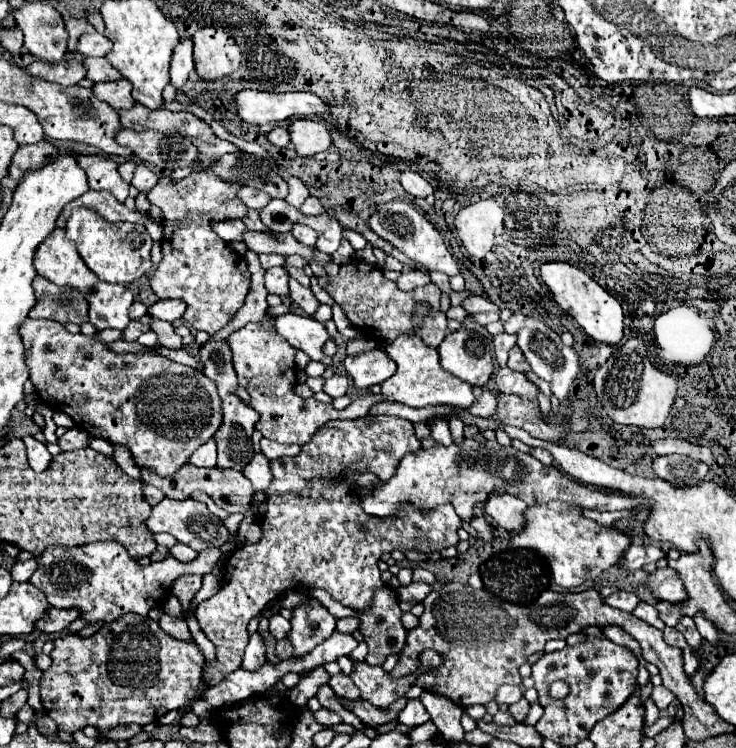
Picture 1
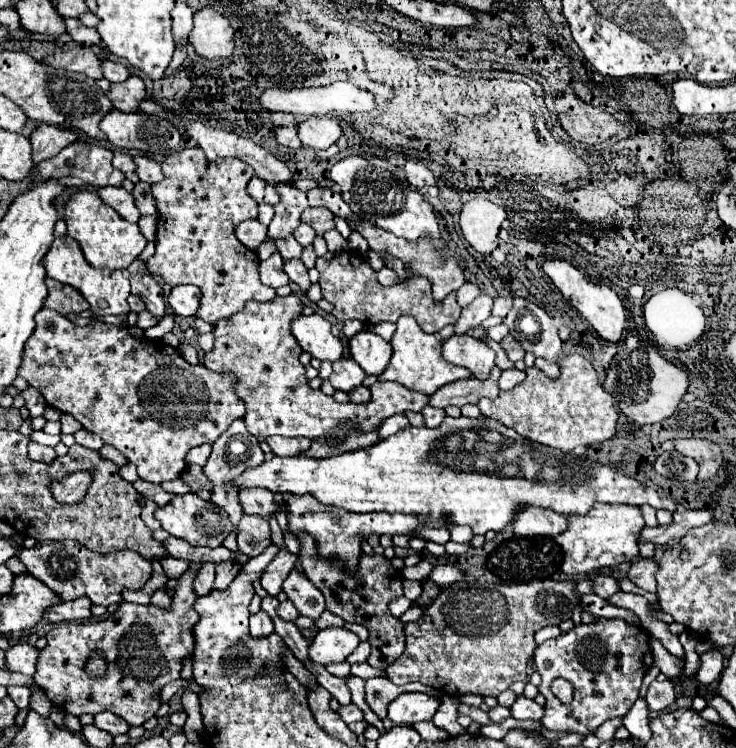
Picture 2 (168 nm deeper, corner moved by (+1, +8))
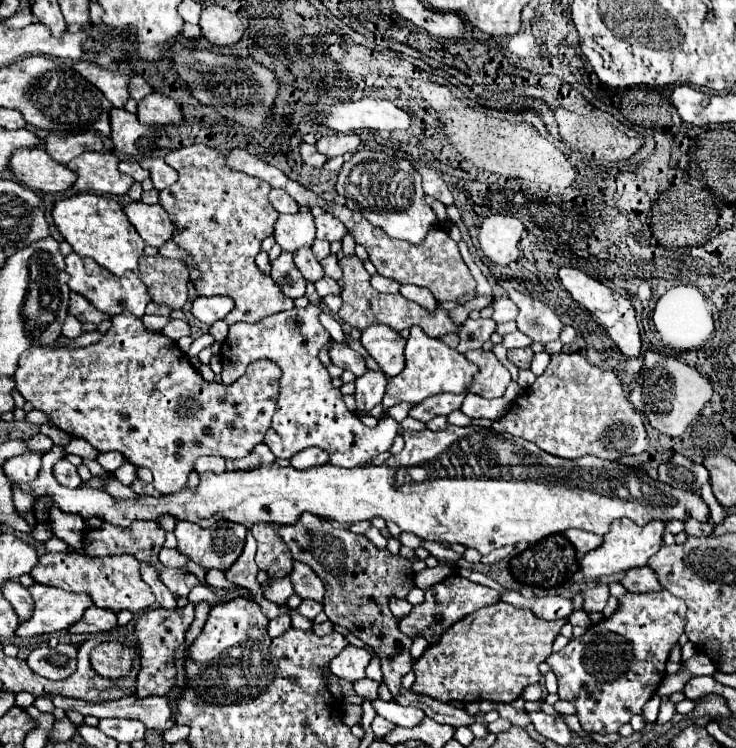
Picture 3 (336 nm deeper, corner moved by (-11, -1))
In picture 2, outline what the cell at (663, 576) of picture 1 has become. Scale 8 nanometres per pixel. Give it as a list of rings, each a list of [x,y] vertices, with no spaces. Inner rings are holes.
[[[652,558],[636,560],[628,570],[628,578],[646,592],[656,592],[656,574],[658,574],[658,562]]]

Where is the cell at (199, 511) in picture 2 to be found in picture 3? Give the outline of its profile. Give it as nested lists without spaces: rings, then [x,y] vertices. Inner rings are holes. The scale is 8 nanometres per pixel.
[[[178,521],[176,529],[174,529],[176,537],[178,537],[178,551],[182,555],[186,555],[190,561],[198,563],[200,567],[204,567],[206,571],[210,569],[230,569],[232,563],[240,557],[244,543],[246,543],[246,527],[244,525],[232,525],[232,523],[218,523],[210,529],[202,529],[196,523],[186,523],[186,521]]]

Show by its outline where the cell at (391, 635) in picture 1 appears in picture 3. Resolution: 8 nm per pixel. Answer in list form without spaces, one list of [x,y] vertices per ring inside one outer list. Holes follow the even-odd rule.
[[[304,513],[304,517],[300,517],[296,525],[284,525],[284,529],[278,529],[278,533],[292,551],[292,557],[304,561],[322,579],[326,589],[324,611],[328,619],[334,625],[346,627],[352,635],[370,645],[370,649],[380,657],[384,683],[392,691],[396,703],[420,707],[426,713],[426,717],[454,727],[468,727],[476,721],[476,717],[468,717],[464,709],[452,707],[432,697],[418,695],[412,689],[402,687],[402,677],[408,671],[412,671],[412,641],[408,641],[408,637],[400,633],[400,629],[396,629],[398,619],[392,615],[388,599],[390,595],[404,599],[408,591],[414,587],[414,571],[410,559],[392,555],[388,549],[378,549],[364,535],[350,533],[346,525],[334,521],[320,521],[310,513]]]

